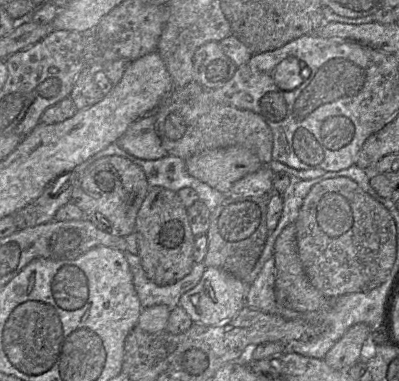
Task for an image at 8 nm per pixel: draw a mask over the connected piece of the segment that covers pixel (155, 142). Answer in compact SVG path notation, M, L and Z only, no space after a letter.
M153 113L132 123L116 143L128 154L142 160L157 160L167 156L155 132Z

